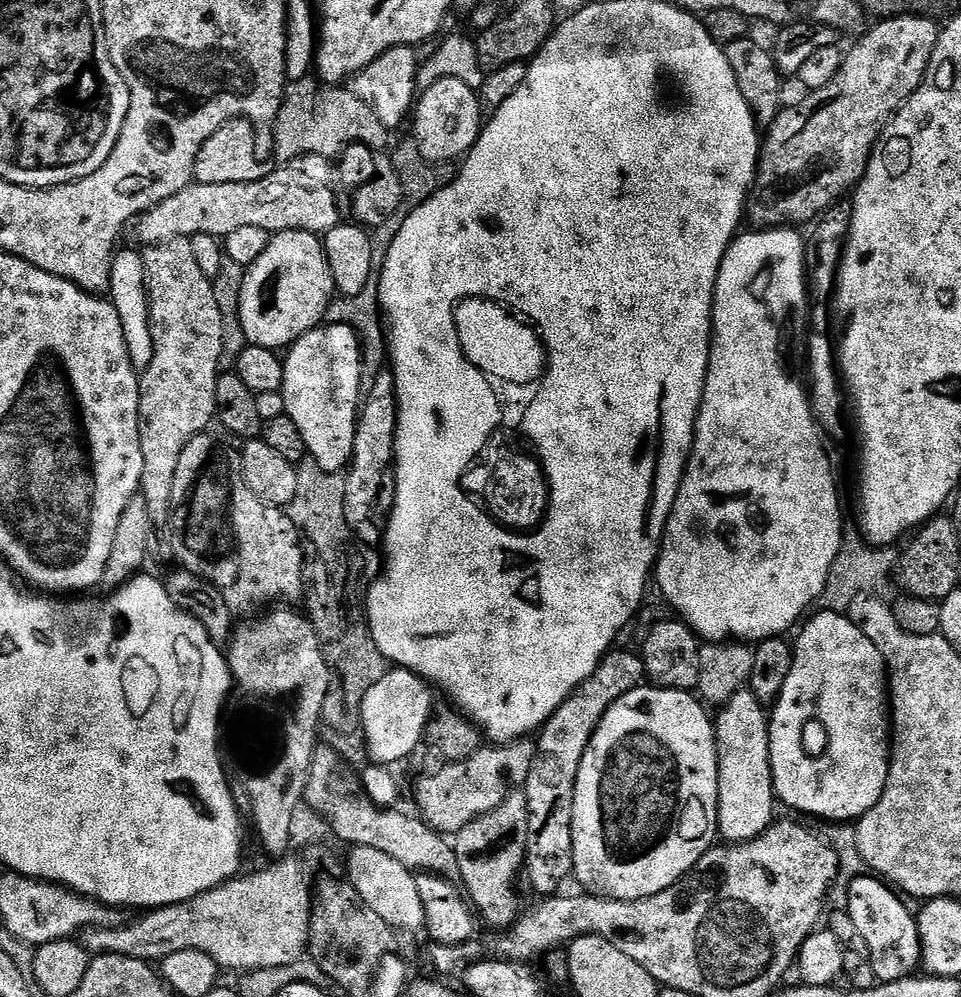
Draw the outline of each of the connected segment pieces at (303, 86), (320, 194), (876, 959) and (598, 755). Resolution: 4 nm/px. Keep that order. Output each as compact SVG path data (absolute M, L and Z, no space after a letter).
M313 75L289 81L284 88L282 106L271 127L277 153L293 159L299 155L322 154L329 160L339 157L352 144L362 144L375 152L388 144L389 129L382 126L377 115L350 88L323 86Z
M290 166L284 168L273 167L266 178L258 182L226 182L226 186L210 186L209 184L191 183L178 194L166 198L161 204L154 205L149 212L143 213L135 221L136 236L141 240L141 245L161 244L173 240L178 236L189 238L198 234L210 234L223 238L234 234L241 226L262 226L262 230L271 232L312 232L318 237L334 230L342 223L340 204L336 201L337 189L326 181L309 178L300 174Z
M853 875L848 882L848 906L846 911L856 927L856 936L864 939L867 955L872 961L872 969L877 981L901 980L913 975L921 967L920 963L920 926L914 912L911 912L902 899L901 893L895 887L889 886L883 879L875 875Z
M641 686L636 688L630 694L626 694L622 698L618 698L618 702L614 702L614 706L610 706L610 710L606 710L606 714L602 718L602 722L596 728L595 734L592 736L590 746L586 750L586 754L582 758L582 766L578 770L578 782L576 783L576 793L574 794L574 818L572 819L572 833L574 834L574 880L581 884L581 889L587 890L594 896L605 896L611 900L641 900L642 898L650 898L654 894L658 894L662 890L666 890L670 886L674 886L681 878L683 878L691 868L697 864L702 858L702 854L706 854L718 840L718 758L716 757L716 730L714 727L713 717L708 716L709 709L692 692L679 692L673 688L657 688L655 686Z

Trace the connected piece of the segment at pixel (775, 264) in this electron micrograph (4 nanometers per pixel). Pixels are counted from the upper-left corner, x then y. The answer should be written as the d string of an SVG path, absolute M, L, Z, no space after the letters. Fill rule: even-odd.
M785 226L783 228L766 228L763 230L748 230L743 234L737 235L733 239L732 244L726 250L726 254L720 263L718 270L718 278L716 279L716 289L714 290L714 298L712 299L712 349L710 350L710 358L708 359L708 373L706 374L706 382L704 383L704 393L702 394L702 402L700 403L700 413L696 415L696 436L692 440L692 450L688 454L688 465L684 467L684 477L680 483L680 489L676 495L676 501L672 507L672 512L668 516L668 527L664 529L664 539L660 545L660 555L656 562L654 569L654 580L660 583L660 592L668 599L668 604L673 608L675 615L683 620L697 637L704 642L759 642L762 640L770 640L773 638L780 638L785 635L784 631L787 628L795 629L797 627L796 619L807 610L811 604L815 605L820 599L822 590L826 586L826 578L830 574L830 570L834 566L834 558L840 549L840 543L844 540L844 529L846 521L844 516L840 513L840 492L836 489L836 476L832 473L832 460L828 457L828 448L825 437L820 431L820 427L816 424L816 419L812 413L812 401L809 393L806 391L805 385L800 384L792 377L792 372L788 369L788 339L791 338L792 332L784 324L800 324L808 316L808 304L810 305L810 297L808 294L808 277L804 270L804 246L806 243L803 235L799 236L797 229L792 226Z

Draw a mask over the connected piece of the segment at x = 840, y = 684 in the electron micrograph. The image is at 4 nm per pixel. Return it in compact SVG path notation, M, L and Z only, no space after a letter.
M823 610L817 613L804 629L799 629L786 686L782 686L782 694L770 708L772 784L783 807L785 804L820 820L856 822L882 798L888 777L888 758L892 754L888 670L878 646L847 615Z

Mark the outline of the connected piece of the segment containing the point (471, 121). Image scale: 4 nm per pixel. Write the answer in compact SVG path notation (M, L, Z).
M456 76L442 78L434 86L423 89L410 112L411 139L416 142L418 154L427 164L445 166L451 160L459 161L467 156L480 136L482 109L477 89L471 88Z

